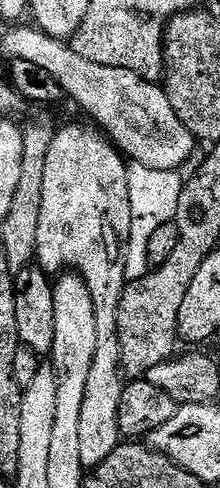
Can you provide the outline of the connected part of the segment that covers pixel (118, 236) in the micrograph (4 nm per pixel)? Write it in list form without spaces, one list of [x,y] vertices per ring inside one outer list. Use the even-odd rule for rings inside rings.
[[[65,126],[62,130],[60,127],[53,135],[51,148],[47,148],[35,255],[36,265],[50,276],[65,271],[80,274],[95,306],[97,347],[91,374],[87,376],[87,392],[83,392],[83,410],[79,415],[79,460],[85,468],[107,460],[123,438],[118,422],[123,371],[117,316],[121,293],[127,285],[123,243],[131,224],[127,184],[129,166],[108,137],[89,126]]]

